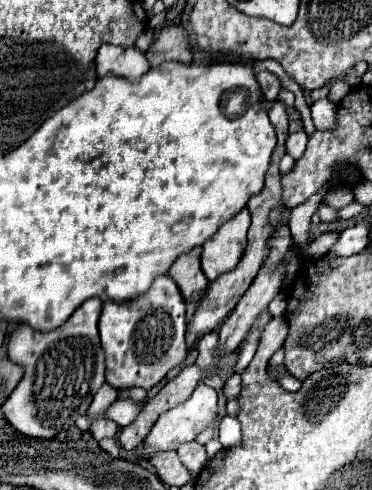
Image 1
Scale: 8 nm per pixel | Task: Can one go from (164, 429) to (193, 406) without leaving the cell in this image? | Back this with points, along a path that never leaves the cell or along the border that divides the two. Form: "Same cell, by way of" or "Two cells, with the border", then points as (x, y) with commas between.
Same cell, by way of (176, 417)

